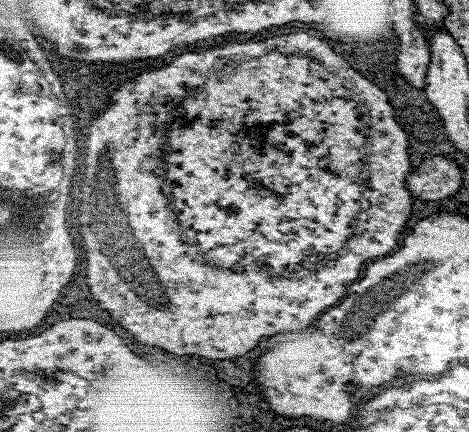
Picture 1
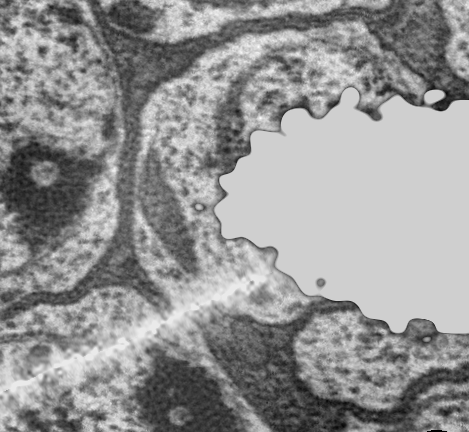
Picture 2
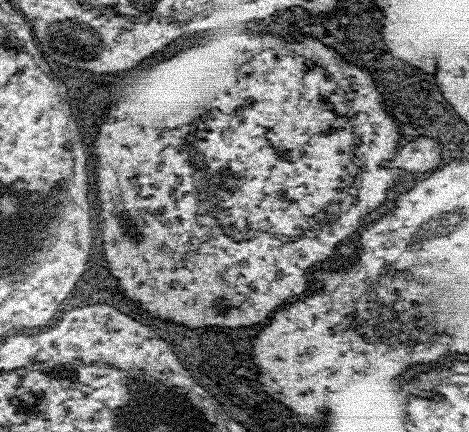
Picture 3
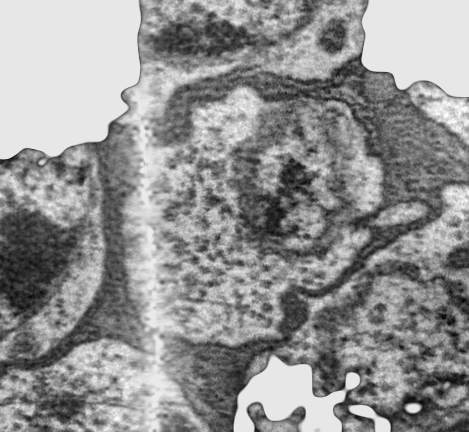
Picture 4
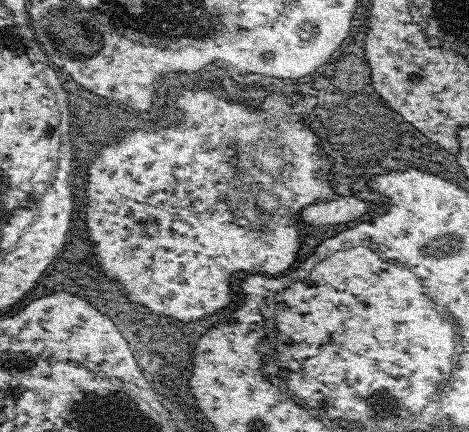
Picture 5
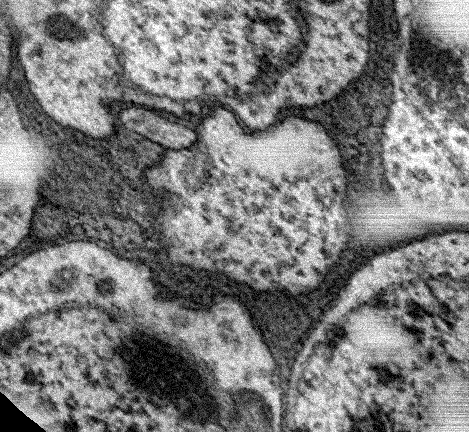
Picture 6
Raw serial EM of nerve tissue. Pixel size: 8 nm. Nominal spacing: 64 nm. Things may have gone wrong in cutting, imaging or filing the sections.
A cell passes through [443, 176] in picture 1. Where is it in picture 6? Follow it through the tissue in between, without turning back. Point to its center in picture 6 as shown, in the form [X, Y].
[173, 134]

